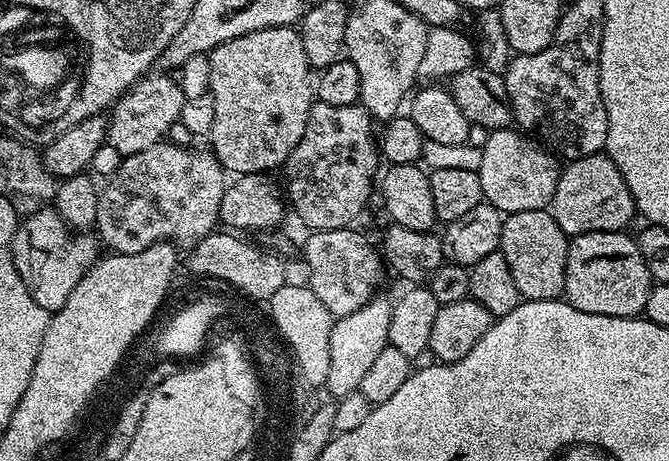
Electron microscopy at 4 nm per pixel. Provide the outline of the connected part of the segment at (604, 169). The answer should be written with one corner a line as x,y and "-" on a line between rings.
606,154
567,161
561,167
558,186
550,205
554,222
568,237
591,232
618,232
627,229
632,216
637,215
636,203
626,186
626,178

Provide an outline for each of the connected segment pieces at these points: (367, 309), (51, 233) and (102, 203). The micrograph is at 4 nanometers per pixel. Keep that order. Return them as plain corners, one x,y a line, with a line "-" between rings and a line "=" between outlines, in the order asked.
380,299
369,300
366,306
354,310
354,314
341,316
333,323
330,334
330,374
326,374
323,385
329,397
339,398
360,391
362,377
378,359
378,354
382,354
382,350
389,347
388,331
393,301
=
47,206
32,215
25,215
17,223
16,233
12,235
12,260
22,282
26,282
26,290
30,290
30,298
51,314
66,306
66,298
70,298
74,286
78,286
86,270
96,263
96,246
95,235
73,234
63,218
=
160,141
138,154
121,159
118,170
105,181
105,188
99,191
94,225
101,243
108,244
113,253
136,254
154,244
173,242
177,247
191,249
200,239
208,236
219,223
223,194
228,185
226,173
215,156
209,151
192,150
182,146
168,146

